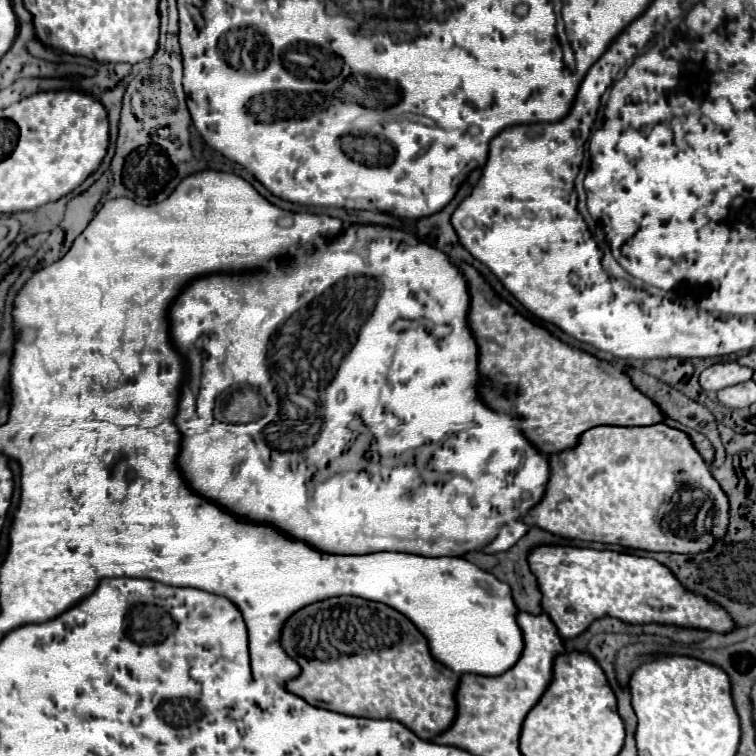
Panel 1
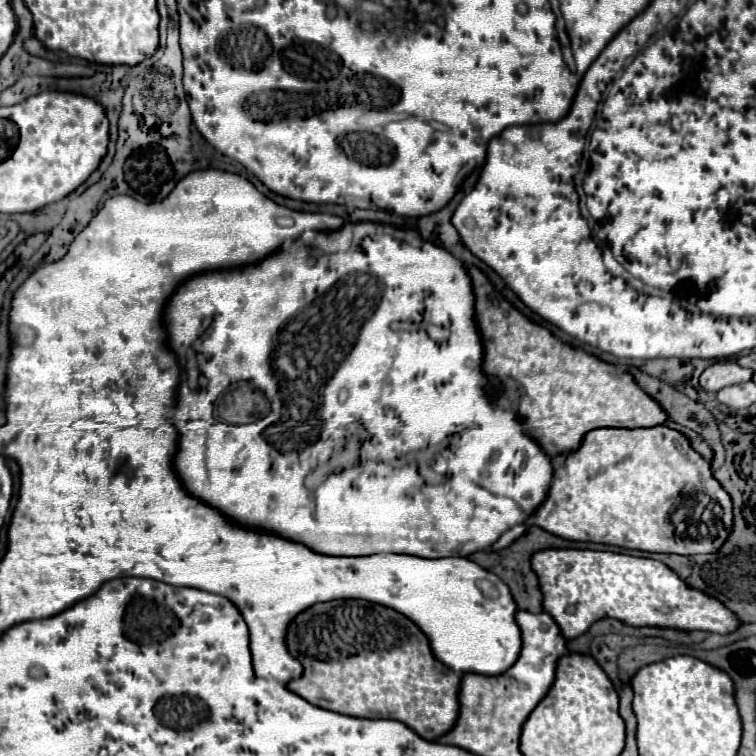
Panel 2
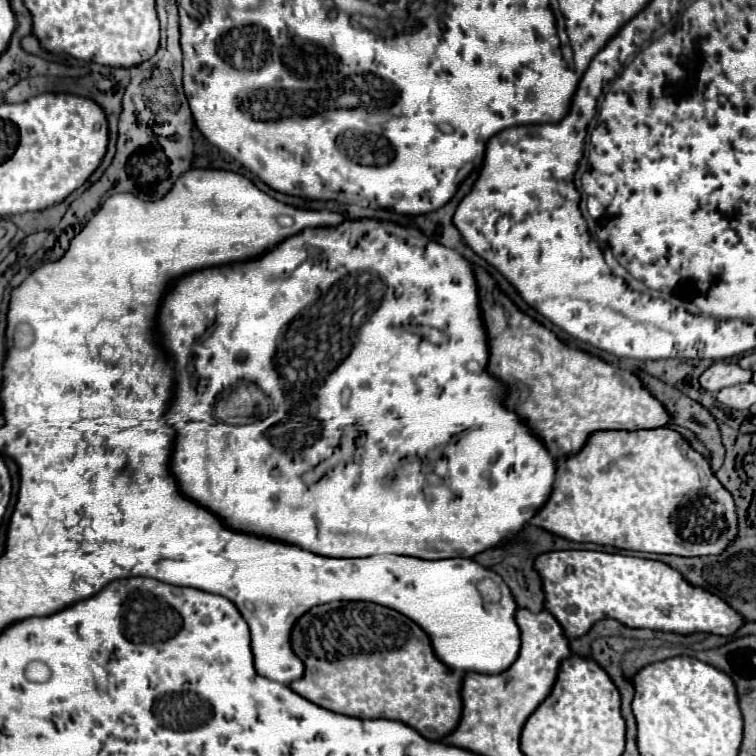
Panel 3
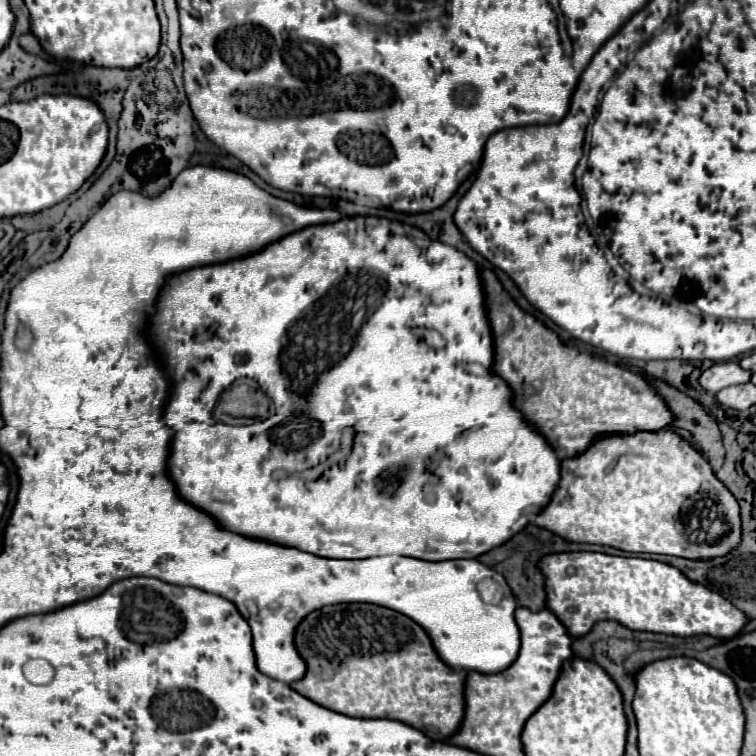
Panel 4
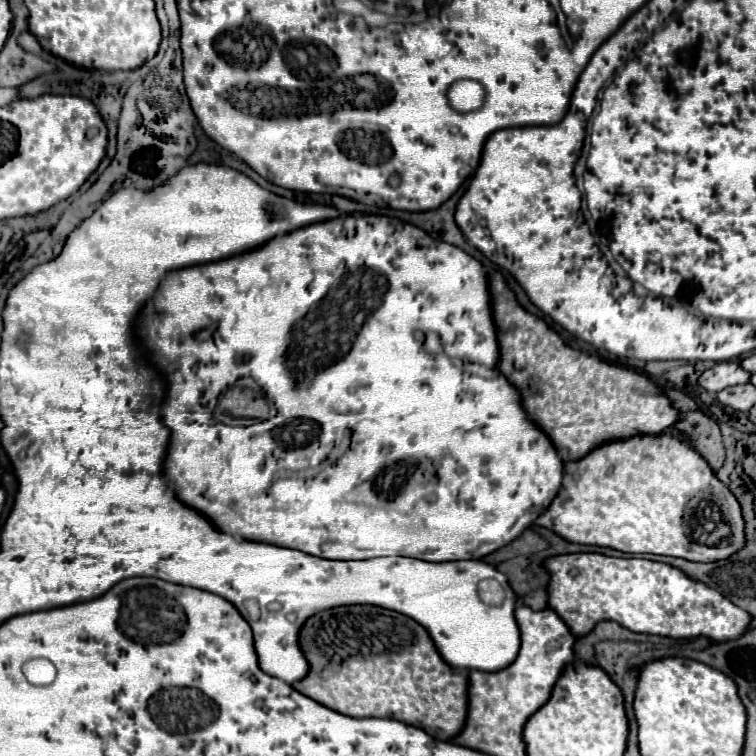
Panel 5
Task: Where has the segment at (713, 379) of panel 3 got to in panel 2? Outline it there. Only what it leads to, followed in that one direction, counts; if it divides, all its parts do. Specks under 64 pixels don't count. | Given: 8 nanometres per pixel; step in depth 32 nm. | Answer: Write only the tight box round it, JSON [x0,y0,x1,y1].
[700,362,752,392]

